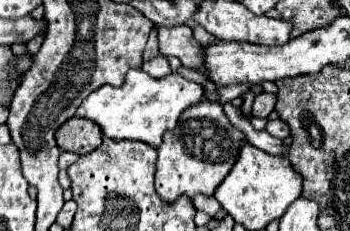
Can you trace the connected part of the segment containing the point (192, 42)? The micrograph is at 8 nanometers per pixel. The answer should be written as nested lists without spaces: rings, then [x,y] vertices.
[[[155,26],[157,38],[159,38],[159,52],[163,56],[177,56],[185,68],[197,70],[205,74],[203,70],[203,50],[201,44],[191,36],[189,26]]]

